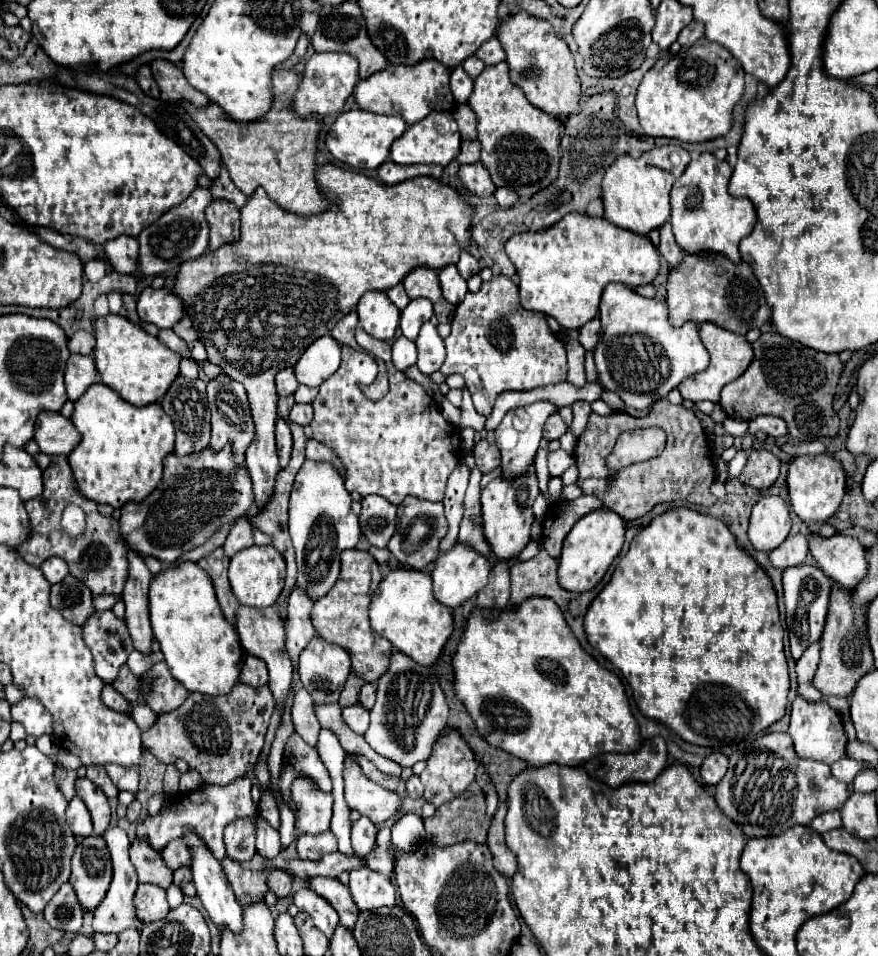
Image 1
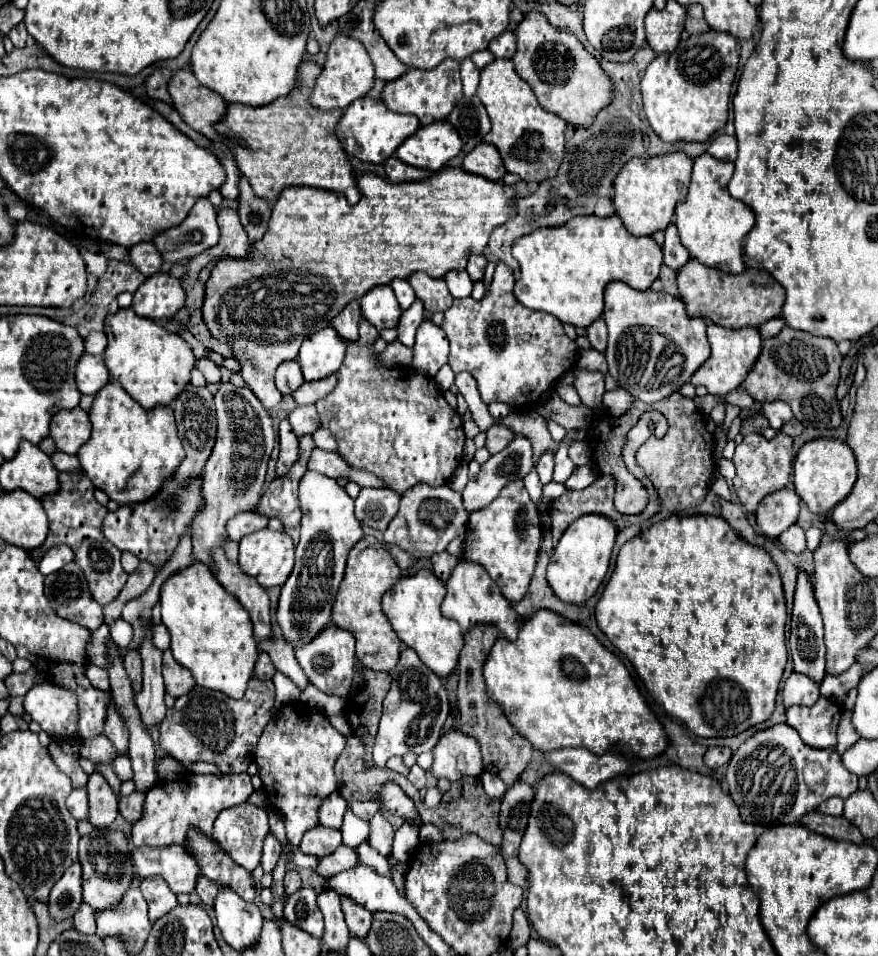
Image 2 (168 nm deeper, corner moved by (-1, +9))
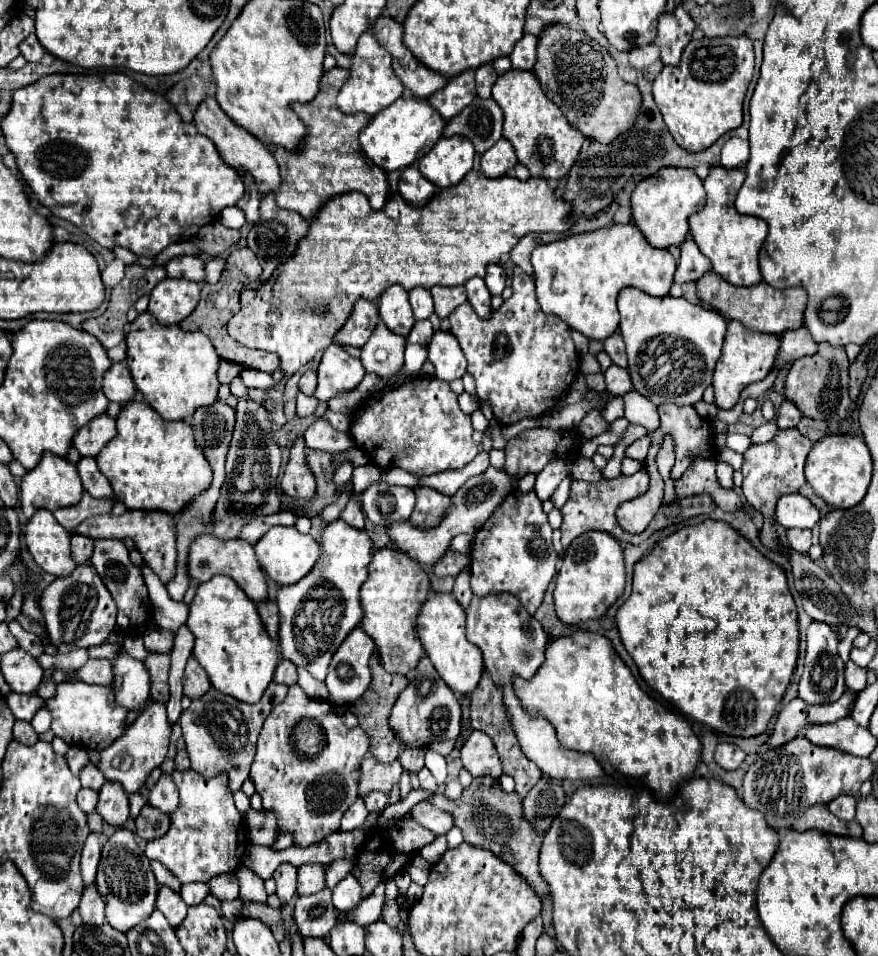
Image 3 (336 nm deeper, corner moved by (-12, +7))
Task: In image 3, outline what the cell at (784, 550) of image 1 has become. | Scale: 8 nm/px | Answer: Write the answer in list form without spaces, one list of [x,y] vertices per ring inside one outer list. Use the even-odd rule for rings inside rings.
[[[788,529],[788,545],[798,553],[808,553],[812,545],[810,529]]]

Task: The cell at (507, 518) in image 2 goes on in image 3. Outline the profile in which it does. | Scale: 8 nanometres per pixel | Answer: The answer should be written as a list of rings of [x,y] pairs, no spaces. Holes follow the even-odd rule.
[[[534,491],[512,493],[500,503],[474,537],[470,551],[472,591],[478,597],[512,593],[522,601],[526,611],[534,615],[556,575],[556,559],[558,555],[552,547],[552,527],[542,511],[542,501]]]

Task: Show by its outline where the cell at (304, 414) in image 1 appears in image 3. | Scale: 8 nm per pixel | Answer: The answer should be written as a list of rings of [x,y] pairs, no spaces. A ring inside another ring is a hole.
[[[318,419],[316,423],[312,423],[308,427],[308,431],[304,433],[304,441],[308,449],[316,449],[316,451],[328,451],[328,453],[342,453],[346,449],[356,447],[354,437],[350,433],[342,433],[336,431],[328,421]]]

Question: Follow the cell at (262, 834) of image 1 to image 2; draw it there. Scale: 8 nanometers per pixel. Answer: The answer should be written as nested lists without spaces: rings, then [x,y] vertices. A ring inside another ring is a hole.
[[[269,833],[263,841],[263,857],[261,857],[261,865],[263,865],[265,873],[271,873],[275,869],[279,853],[281,853],[281,843],[275,839],[273,833]]]

